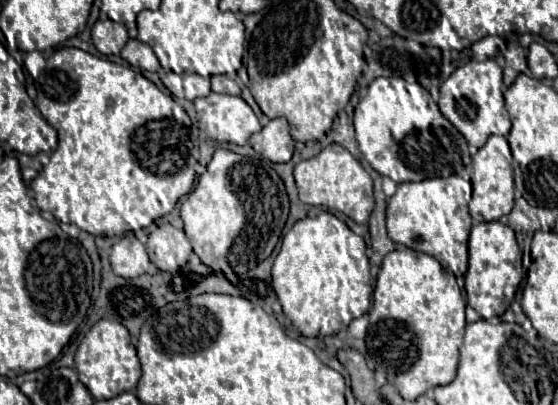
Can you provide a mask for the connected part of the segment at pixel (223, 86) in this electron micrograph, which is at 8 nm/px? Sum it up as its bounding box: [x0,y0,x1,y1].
[211,76,241,94]

